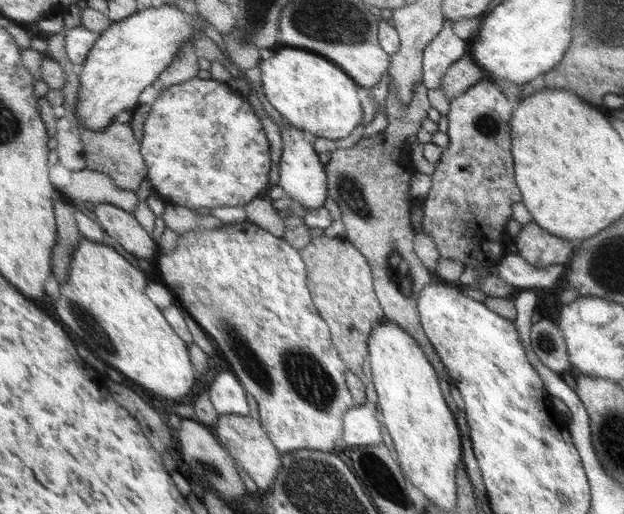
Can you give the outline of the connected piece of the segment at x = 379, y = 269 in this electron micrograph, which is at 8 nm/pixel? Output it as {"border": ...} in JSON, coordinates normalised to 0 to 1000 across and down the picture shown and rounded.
{"border":[[[630,160],[622,163],[619,189],[620,245],[595,268],[579,267],[563,288],[534,292],[519,325],[526,340],[527,385],[545,405],[556,465],[596,519],[598,558],[615,595],[617,619],[636,628],[675,673],[707,739],[721,735],[692,667],[688,665],[667,601],[676,560],[691,551],[691,537],[663,486],[662,451],[655,440],[655,348],[662,331],[652,315],[649,276],[675,249],[675,233],[684,226],[689,202],[681,185],[684,171],[675,160],[660,167],[659,191],[644,208]]]}

